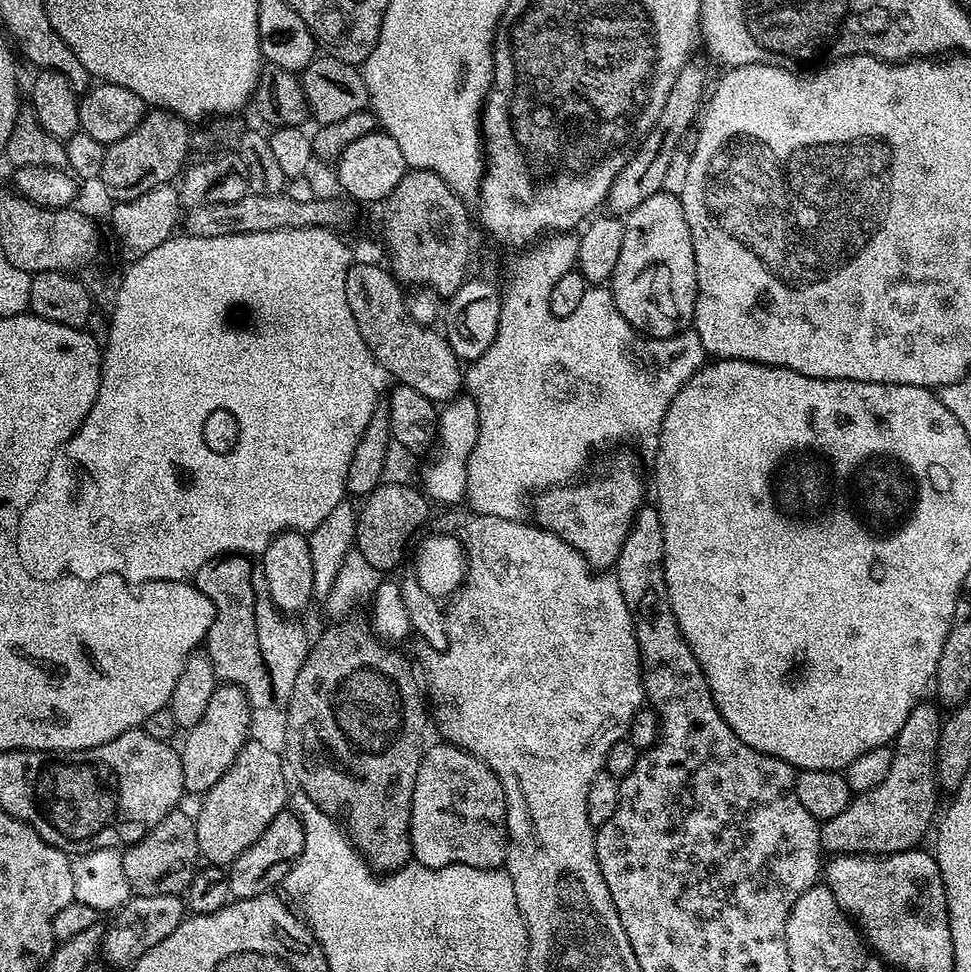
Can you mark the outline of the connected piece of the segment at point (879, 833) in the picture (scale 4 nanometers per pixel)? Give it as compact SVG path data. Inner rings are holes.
M916 704L902 722L902 730L891 745L890 774L882 786L855 793L842 814L820 824L820 847L825 853L889 856L891 852L911 852L928 827L930 832L937 815L936 751L942 723L941 709L933 704Z

